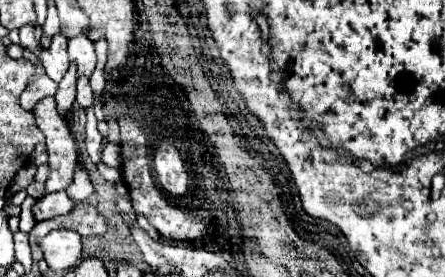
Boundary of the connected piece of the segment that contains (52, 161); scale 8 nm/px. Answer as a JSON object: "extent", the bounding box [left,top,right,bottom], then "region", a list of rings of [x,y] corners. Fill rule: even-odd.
{"extent":[33,97,77,193],"region":[[[45,97],[33,107],[33,115],[37,121],[37,127],[45,135],[47,155],[49,155],[49,177],[45,181],[47,193],[63,191],[71,181],[77,165],[77,149],[75,141],[71,137],[71,131],[67,127],[67,121],[59,117],[55,99]]]}

